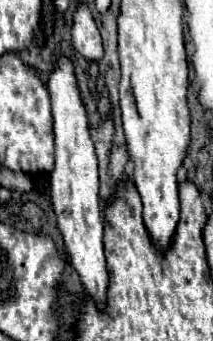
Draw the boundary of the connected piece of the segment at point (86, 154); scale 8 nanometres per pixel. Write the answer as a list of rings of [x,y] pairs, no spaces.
[[[59,58],[49,78],[49,96],[53,112],[55,132],[55,170],[51,172],[51,202],[57,216],[59,230],[63,234],[71,264],[81,276],[85,292],[99,304],[105,306],[105,292],[109,274],[103,256],[103,218],[99,202],[99,172],[95,146],[89,134],[85,106],[73,76],[73,64],[67,58]]]

